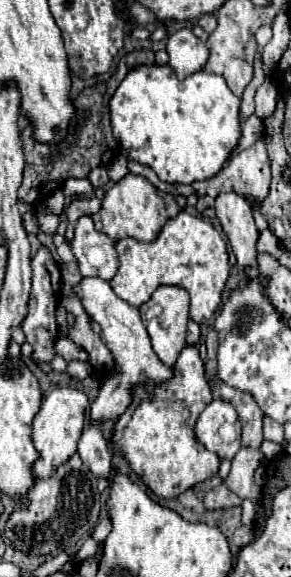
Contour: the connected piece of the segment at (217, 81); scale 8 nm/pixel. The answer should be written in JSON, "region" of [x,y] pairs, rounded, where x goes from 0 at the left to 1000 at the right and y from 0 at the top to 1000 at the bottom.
{"region":[[[577,111],[467,114],[378,170],[378,215],[412,256],[433,260],[433,274],[515,288],[564,315],[660,319],[667,312],[715,312],[749,302],[811,256],[825,239],[825,170],[790,159],[770,135],[749,128],[687,121],[619,139]]]}

